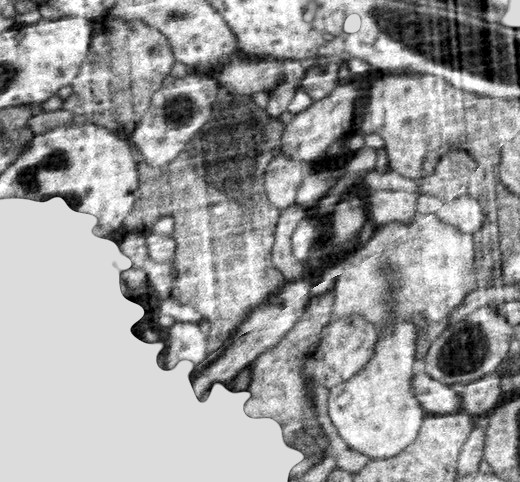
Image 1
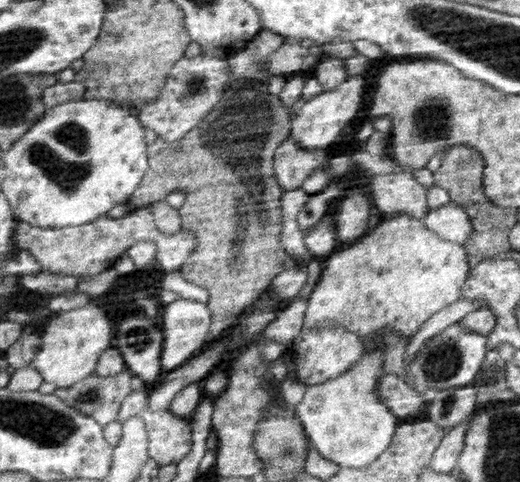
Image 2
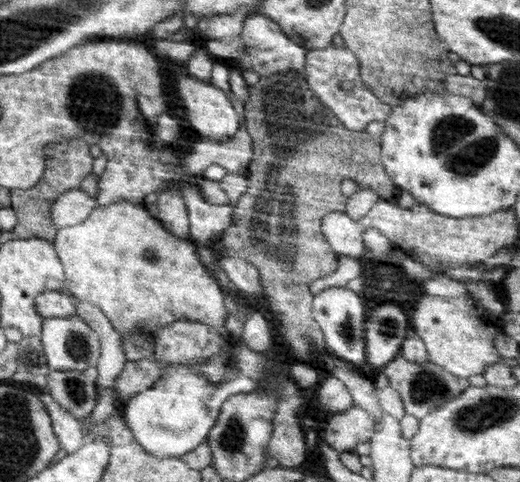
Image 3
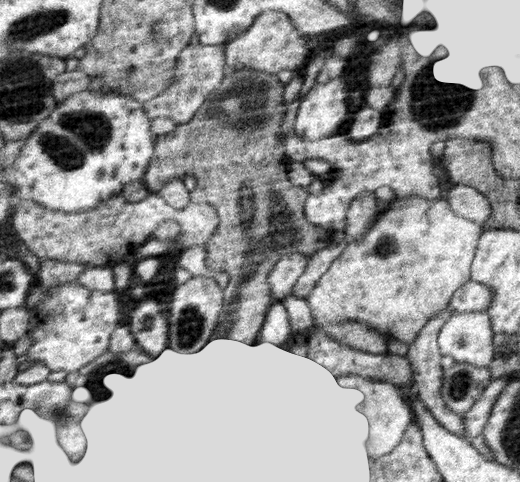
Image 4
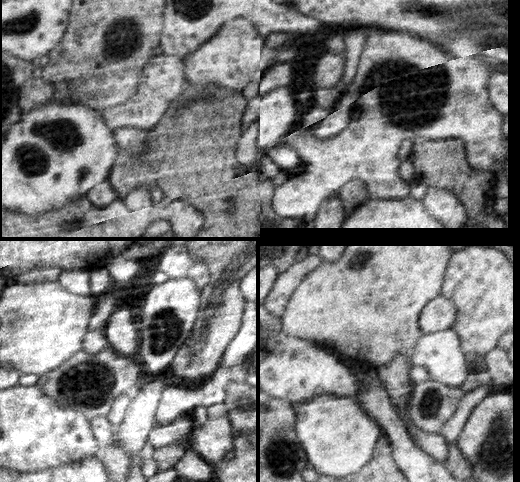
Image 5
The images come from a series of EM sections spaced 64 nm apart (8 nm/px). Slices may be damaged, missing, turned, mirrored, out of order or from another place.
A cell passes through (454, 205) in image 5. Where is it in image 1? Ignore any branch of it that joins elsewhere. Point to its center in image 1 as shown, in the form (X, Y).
(466, 214)

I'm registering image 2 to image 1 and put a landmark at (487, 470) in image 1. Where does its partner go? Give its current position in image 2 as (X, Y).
(459, 478)

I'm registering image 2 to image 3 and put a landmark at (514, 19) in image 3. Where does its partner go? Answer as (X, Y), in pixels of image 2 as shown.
(14, 26)

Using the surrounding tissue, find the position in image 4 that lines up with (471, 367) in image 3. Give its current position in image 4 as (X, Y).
(67, 362)

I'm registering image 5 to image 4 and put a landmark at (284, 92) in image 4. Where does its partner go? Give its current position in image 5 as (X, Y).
(251, 101)

